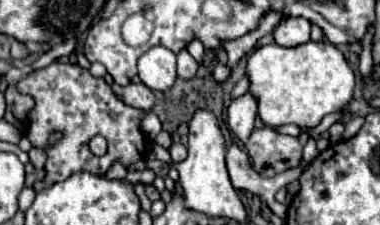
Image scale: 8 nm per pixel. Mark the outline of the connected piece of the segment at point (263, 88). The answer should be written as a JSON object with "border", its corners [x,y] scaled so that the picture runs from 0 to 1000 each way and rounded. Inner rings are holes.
{"border":[[[813,182],[787,209],[739,209],[729,191],[682,209],[655,253],[650,333],[661,351],[655,404],[682,440],[682,520],[713,564],[755,547],[829,564],[855,511],[908,493],[934,396],[929,307],[866,182]]]}

